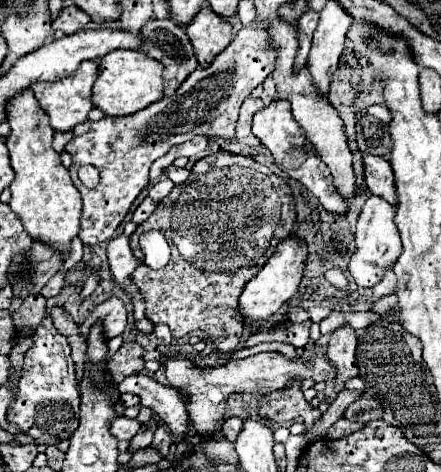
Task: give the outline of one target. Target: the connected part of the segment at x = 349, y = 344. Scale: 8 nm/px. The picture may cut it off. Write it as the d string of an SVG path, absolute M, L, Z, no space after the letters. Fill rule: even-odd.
M343 324L333 330L329 344L327 344L327 358L337 368L337 380L335 380L337 392L343 388L345 380L359 374L357 360L355 360L355 348L357 348L357 336L349 324Z

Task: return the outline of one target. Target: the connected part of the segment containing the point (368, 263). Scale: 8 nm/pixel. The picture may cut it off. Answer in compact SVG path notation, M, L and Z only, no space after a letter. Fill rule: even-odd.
M369 194L369 198L365 200L359 220L357 220L355 244L357 244L357 252L349 260L349 274L353 276L353 280L359 286L373 288L381 280L381 272L389 264L393 264L401 254L401 238L399 238L399 230L393 222L393 206L387 200L383 200L381 196Z

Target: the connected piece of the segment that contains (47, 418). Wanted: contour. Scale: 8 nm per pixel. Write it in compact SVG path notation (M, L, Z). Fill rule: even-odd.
M43 318L33 334L33 346L23 356L19 392L13 406L7 410L7 420L15 424L23 434L35 438L35 444L57 446L61 440L71 438L73 430L77 430L79 406L79 380L75 376L69 340L53 326L51 318Z

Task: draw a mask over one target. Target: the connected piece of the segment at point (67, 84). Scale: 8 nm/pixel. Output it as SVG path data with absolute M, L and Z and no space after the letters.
M87 60L87 62L81 62L81 66L67 78L63 80L57 80L57 82L35 82L31 88L35 92L35 98L39 100L41 108L49 114L51 118L51 128L53 130L59 130L59 132L67 132L67 130L73 130L77 124L83 124L87 120L87 114L89 110L93 108L93 102L91 102L91 88L95 84L99 76L99 68L93 60Z

